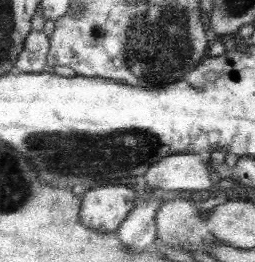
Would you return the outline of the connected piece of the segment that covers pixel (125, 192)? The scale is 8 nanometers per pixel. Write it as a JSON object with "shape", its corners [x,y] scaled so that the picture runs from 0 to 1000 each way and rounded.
{"shape":[[[431,706],[333,737],[318,840],[392,889],[455,889],[525,805],[533,733],[494,706]]]}

